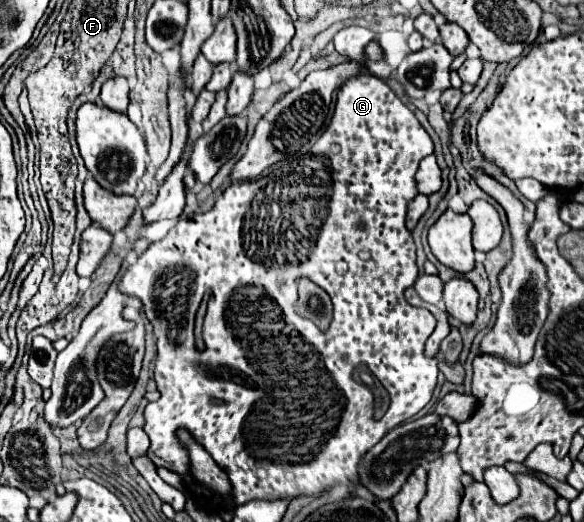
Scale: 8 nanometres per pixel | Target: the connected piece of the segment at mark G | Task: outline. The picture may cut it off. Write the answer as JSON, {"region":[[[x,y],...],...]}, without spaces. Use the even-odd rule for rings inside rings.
{"region":[[[364,72],[360,76],[354,76],[354,78],[346,80],[340,86],[334,116],[332,116],[328,128],[324,130],[324,134],[314,142],[314,146],[300,160],[296,160],[296,162],[292,160],[292,162],[274,166],[270,174],[266,174],[258,180],[234,182],[232,186],[226,188],[226,192],[222,196],[216,198],[216,204],[212,206],[212,210],[208,210],[204,214],[194,214],[192,218],[182,216],[178,220],[178,224],[166,234],[164,240],[150,244],[148,250],[136,260],[136,264],[132,264],[126,270],[126,274],[122,276],[118,288],[120,288],[120,292],[130,294],[130,296],[134,296],[142,302],[142,312],[150,320],[150,324],[154,326],[154,338],[156,338],[154,382],[156,382],[156,388],[160,392],[160,400],[150,402],[144,410],[144,418],[146,418],[144,432],[150,436],[148,458],[158,468],[166,468],[166,470],[172,470],[178,476],[182,476],[182,482],[186,484],[190,494],[194,494],[194,480],[190,476],[192,472],[190,472],[190,464],[186,460],[186,446],[176,436],[176,432],[180,428],[188,430],[194,436],[194,440],[198,444],[202,444],[210,452],[210,456],[216,460],[216,464],[228,474],[228,480],[232,484],[230,498],[232,498],[234,506],[240,506],[240,504],[246,504],[250,500],[298,498],[298,496],[304,496],[304,494],[318,494],[324,488],[332,488],[336,484],[358,484],[358,462],[360,462],[362,454],[366,454],[366,450],[370,450],[370,446],[380,442],[388,430],[392,430],[398,424],[402,424],[404,420],[412,418],[414,414],[418,414],[430,402],[432,392],[436,388],[438,360],[428,358],[424,354],[424,346],[426,346],[426,340],[430,338],[430,334],[434,332],[436,318],[428,310],[414,308],[404,300],[404,290],[414,286],[414,282],[418,278],[416,244],[412,240],[412,234],[406,230],[404,220],[406,220],[408,202],[418,194],[414,190],[414,174],[418,170],[418,164],[420,164],[422,158],[426,158],[432,152],[434,152],[434,144],[432,144],[428,132],[422,128],[422,124],[412,114],[412,110],[400,102],[400,98],[390,90],[390,86],[386,82],[382,82],[380,78],[374,78],[368,72]],[[362,252],[368,252],[370,256],[362,258],[360,256]],[[300,276],[312,278],[312,282],[318,284],[322,290],[326,290],[328,296],[332,298],[334,316],[332,316],[330,328],[326,332],[320,332],[316,326],[312,326],[312,322],[308,322],[304,318],[296,318],[296,312],[294,312],[294,302],[296,302],[296,296],[298,296],[296,280]],[[198,286],[212,288],[212,298],[210,298],[208,314],[206,314],[206,320],[204,320],[206,350],[196,354],[194,344],[190,344],[190,342],[184,344],[186,342],[184,338],[190,338],[188,334],[184,334],[184,336],[178,334],[178,338],[182,338],[182,340],[178,340],[180,344],[178,342],[168,344],[168,340],[170,340],[168,336],[170,336],[170,312],[172,312],[170,302],[174,302],[174,300],[176,302],[198,302]],[[358,364],[367,366],[369,372],[372,375],[374,374],[390,394],[390,408],[384,414],[384,418],[380,418],[380,420],[374,420],[374,396],[372,396],[372,392],[364,384],[354,382],[354,378],[352,378],[352,372]]]}

